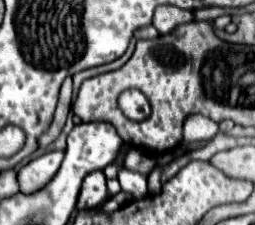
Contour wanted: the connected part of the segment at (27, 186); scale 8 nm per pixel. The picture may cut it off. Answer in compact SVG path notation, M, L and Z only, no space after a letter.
M52 150L52 152L42 154L40 158L28 162L24 168L20 168L20 172L18 172L20 192L22 194L34 194L40 188L44 188L54 178L54 174L58 172L62 158L64 158L62 150Z

